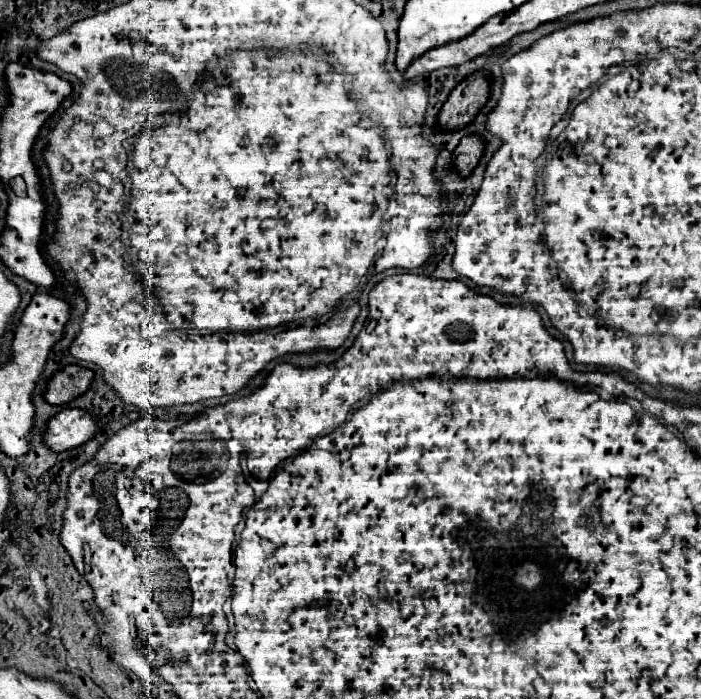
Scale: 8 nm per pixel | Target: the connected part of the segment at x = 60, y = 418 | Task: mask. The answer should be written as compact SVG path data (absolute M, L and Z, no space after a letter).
M62 410L50 418L44 430L44 444L52 452L64 452L88 442L98 430L98 422L86 410Z

